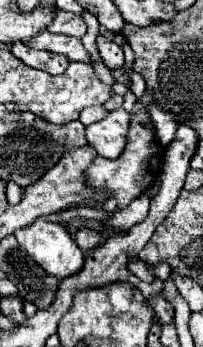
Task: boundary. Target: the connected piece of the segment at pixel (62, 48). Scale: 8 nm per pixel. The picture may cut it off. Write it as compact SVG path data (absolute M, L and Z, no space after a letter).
M49 30L39 32L37 38L33 40L23 40L25 44L29 44L31 48L37 50L47 50L47 52L55 52L55 54L63 54L73 62L89 62L89 54L83 48L81 40L73 38L73 36L65 36L65 34L51 34Z

